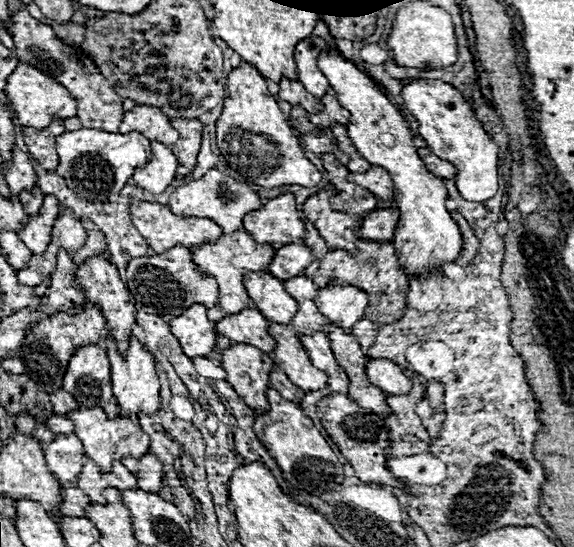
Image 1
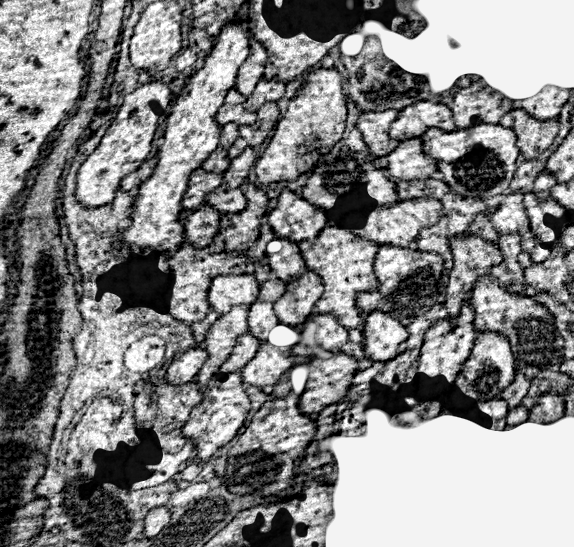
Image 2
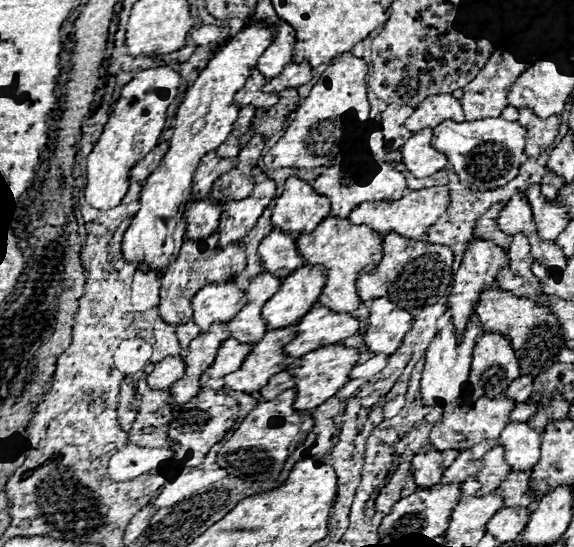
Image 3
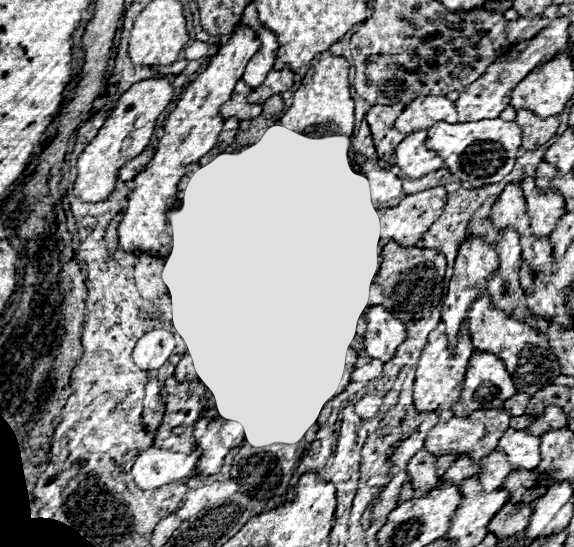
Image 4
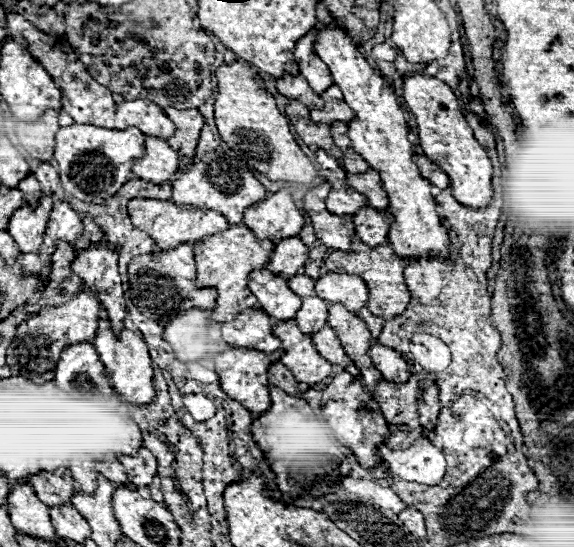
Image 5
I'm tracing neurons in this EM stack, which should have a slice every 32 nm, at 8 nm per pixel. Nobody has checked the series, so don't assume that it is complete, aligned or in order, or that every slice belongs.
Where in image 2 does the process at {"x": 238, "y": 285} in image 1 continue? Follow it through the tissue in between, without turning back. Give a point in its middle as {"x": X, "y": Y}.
{"x": 345, "y": 265}

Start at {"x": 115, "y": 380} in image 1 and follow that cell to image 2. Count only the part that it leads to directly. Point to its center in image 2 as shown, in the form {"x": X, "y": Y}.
{"x": 445, "y": 346}

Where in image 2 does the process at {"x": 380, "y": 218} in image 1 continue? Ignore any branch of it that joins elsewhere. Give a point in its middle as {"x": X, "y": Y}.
{"x": 201, "y": 227}

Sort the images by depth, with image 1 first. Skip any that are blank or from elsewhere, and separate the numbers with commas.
1, 3, 4, 5, 2

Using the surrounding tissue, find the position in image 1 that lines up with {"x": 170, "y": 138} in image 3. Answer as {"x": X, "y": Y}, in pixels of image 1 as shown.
{"x": 414, "y": 146}

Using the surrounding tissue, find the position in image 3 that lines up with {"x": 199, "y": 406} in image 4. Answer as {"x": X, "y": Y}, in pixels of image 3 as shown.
{"x": 172, "y": 410}

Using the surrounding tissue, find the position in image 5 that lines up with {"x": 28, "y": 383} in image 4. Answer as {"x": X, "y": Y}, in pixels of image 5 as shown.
{"x": 552, "y": 381}

